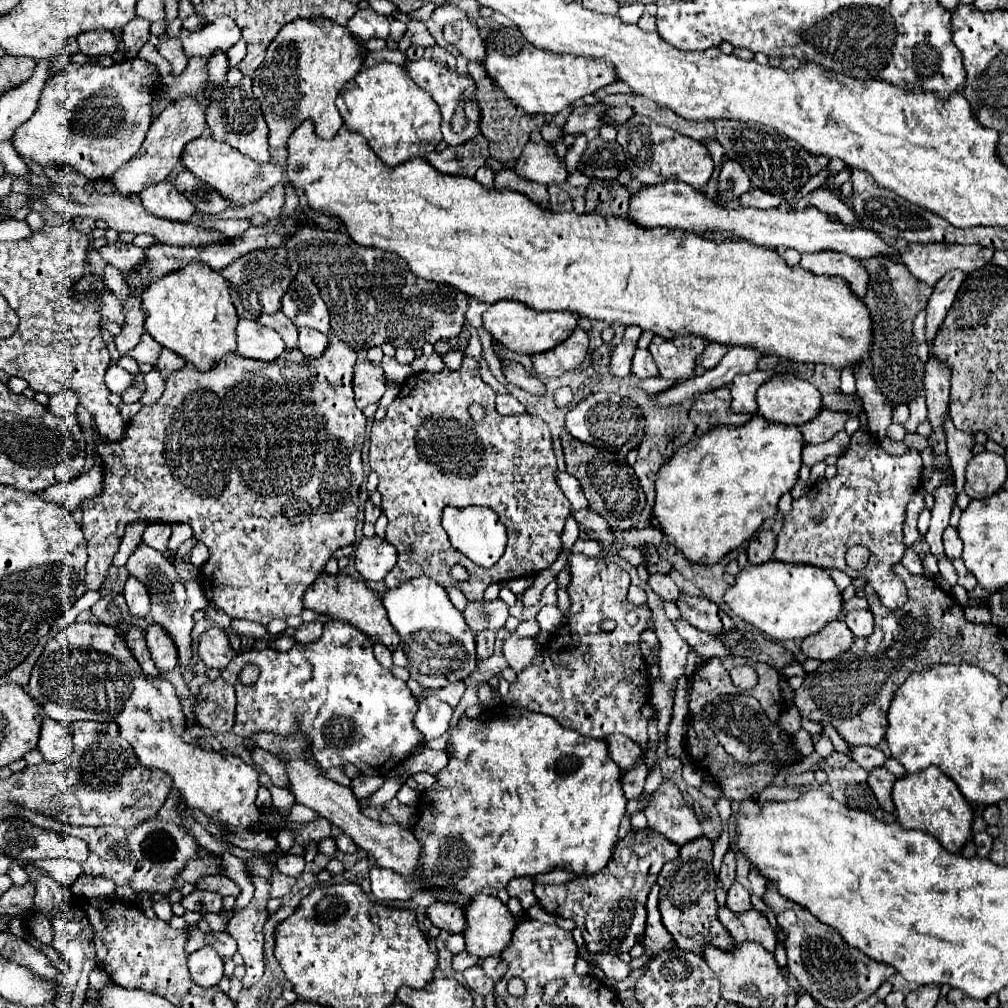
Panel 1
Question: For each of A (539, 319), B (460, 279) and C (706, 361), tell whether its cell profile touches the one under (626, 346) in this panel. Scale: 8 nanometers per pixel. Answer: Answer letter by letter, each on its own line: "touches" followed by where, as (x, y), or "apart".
A: apart
B: touches (637, 326)
C: apart

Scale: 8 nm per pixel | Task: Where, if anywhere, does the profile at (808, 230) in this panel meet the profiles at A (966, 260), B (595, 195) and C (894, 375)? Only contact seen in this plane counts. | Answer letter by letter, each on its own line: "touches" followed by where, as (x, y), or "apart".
A: touches (895, 250)
B: touches (629, 203)
C: touches (879, 254)

